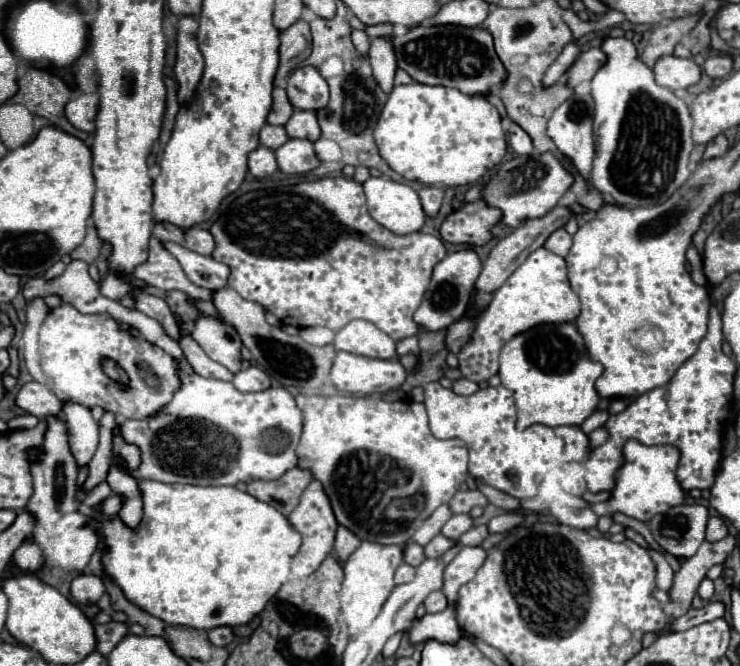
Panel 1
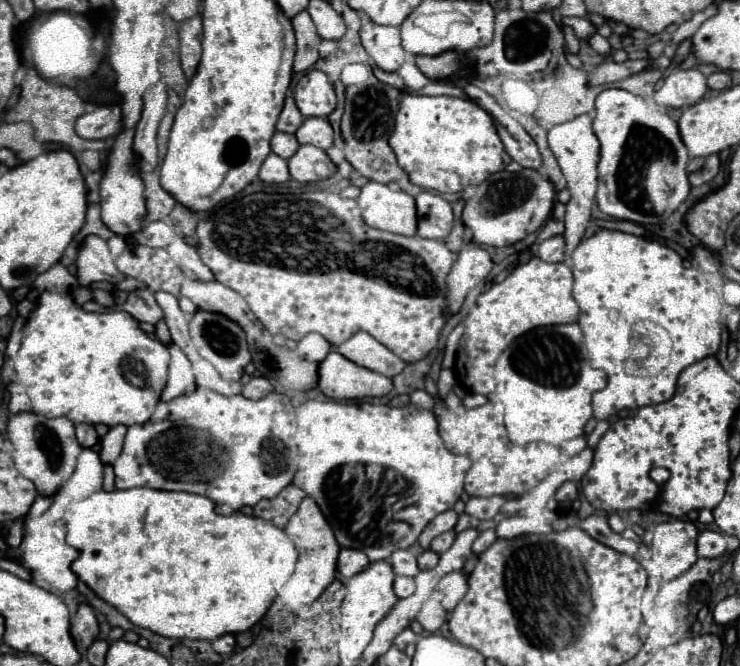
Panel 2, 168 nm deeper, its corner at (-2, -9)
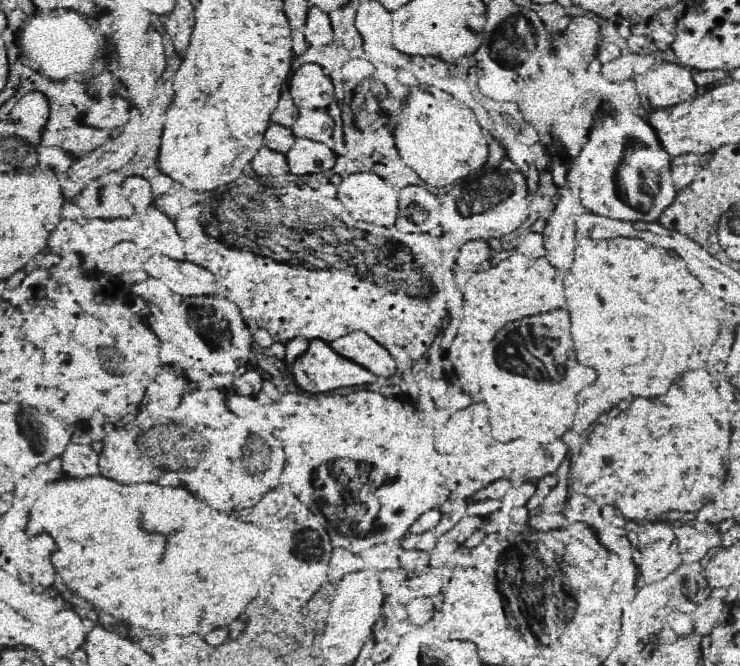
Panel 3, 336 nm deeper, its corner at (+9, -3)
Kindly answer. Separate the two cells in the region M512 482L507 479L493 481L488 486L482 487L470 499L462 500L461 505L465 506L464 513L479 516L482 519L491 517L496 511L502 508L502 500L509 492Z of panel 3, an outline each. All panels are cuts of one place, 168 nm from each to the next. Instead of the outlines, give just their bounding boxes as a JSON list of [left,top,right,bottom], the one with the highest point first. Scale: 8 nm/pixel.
[[461,479,512,506],[464,499,502,519]]

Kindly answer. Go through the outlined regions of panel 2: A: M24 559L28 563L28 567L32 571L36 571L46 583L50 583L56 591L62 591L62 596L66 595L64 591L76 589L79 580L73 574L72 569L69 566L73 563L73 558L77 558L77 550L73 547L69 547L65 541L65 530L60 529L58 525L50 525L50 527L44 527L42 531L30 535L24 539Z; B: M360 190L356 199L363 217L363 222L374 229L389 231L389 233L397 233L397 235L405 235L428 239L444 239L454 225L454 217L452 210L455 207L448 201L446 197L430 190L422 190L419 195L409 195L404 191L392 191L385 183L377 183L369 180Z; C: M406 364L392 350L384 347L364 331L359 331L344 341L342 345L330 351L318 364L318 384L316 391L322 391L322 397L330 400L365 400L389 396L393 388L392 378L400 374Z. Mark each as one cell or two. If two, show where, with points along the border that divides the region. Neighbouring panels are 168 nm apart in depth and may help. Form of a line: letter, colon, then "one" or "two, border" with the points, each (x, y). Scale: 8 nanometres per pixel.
A: one
B: two, border (415, 196), (416, 215), (416, 234)
C: two, border (335, 349), (353, 362), (391, 378)

